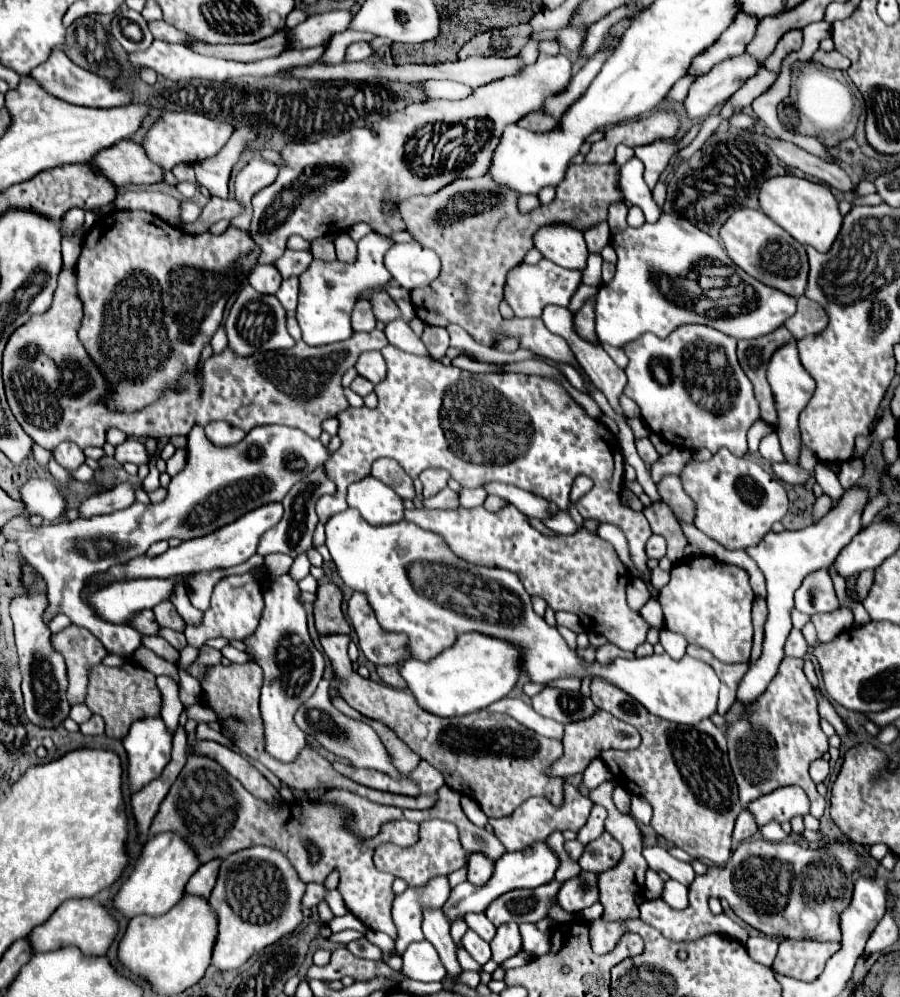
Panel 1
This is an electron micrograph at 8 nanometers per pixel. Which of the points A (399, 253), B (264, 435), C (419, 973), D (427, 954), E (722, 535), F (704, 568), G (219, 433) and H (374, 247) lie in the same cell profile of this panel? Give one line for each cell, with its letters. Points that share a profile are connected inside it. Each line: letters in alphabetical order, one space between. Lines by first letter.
A
B
C D
E
F
G
H

